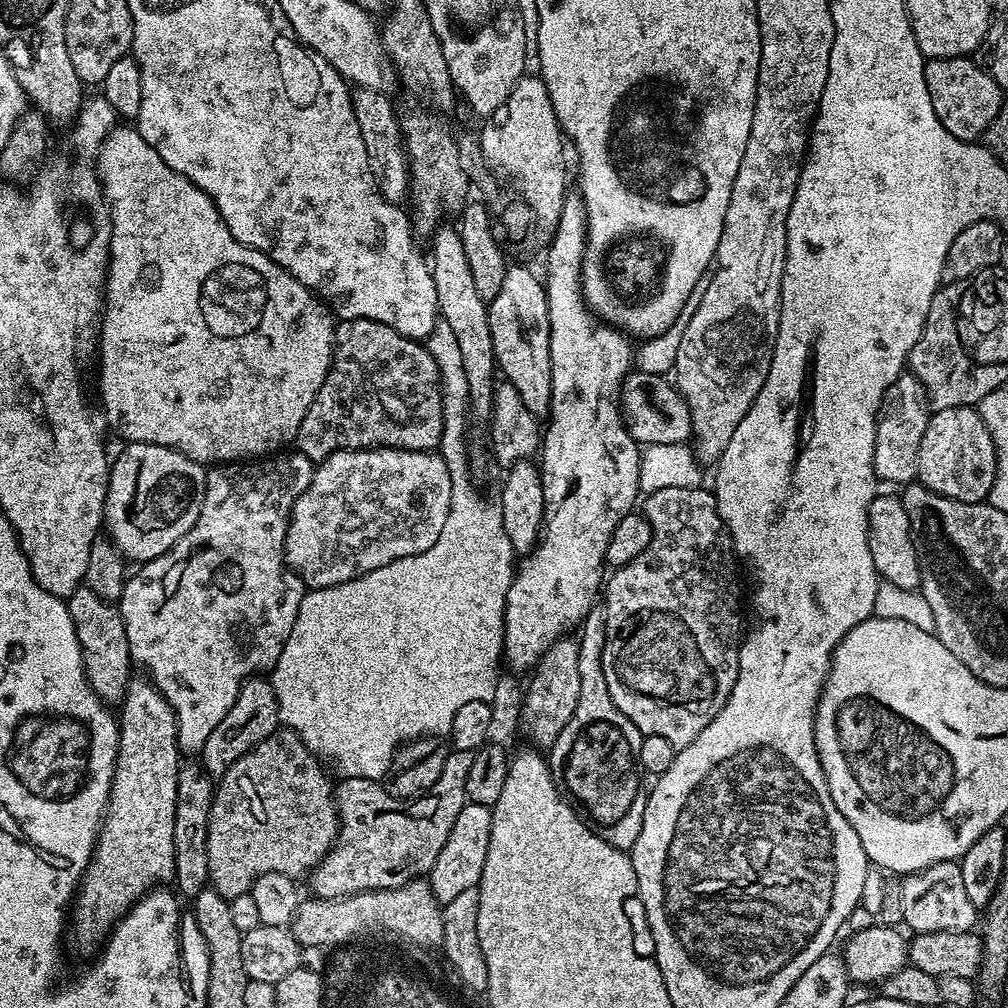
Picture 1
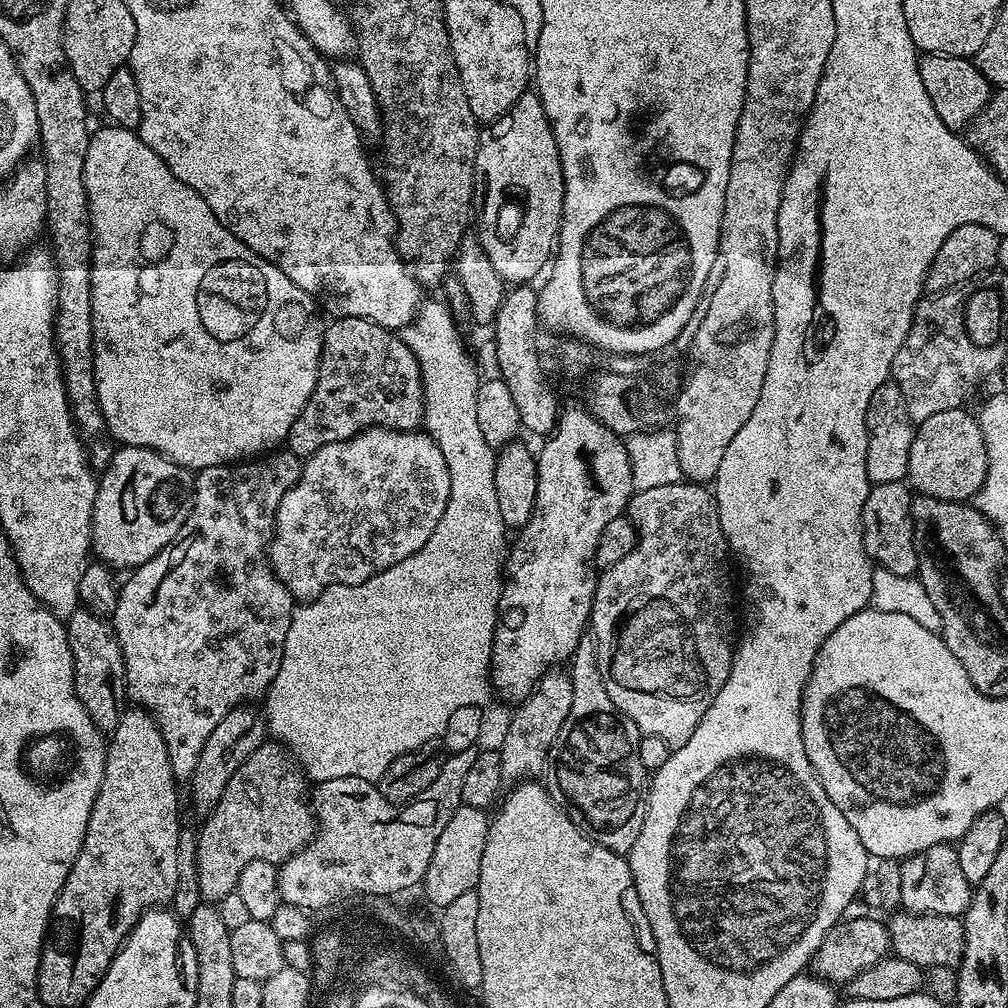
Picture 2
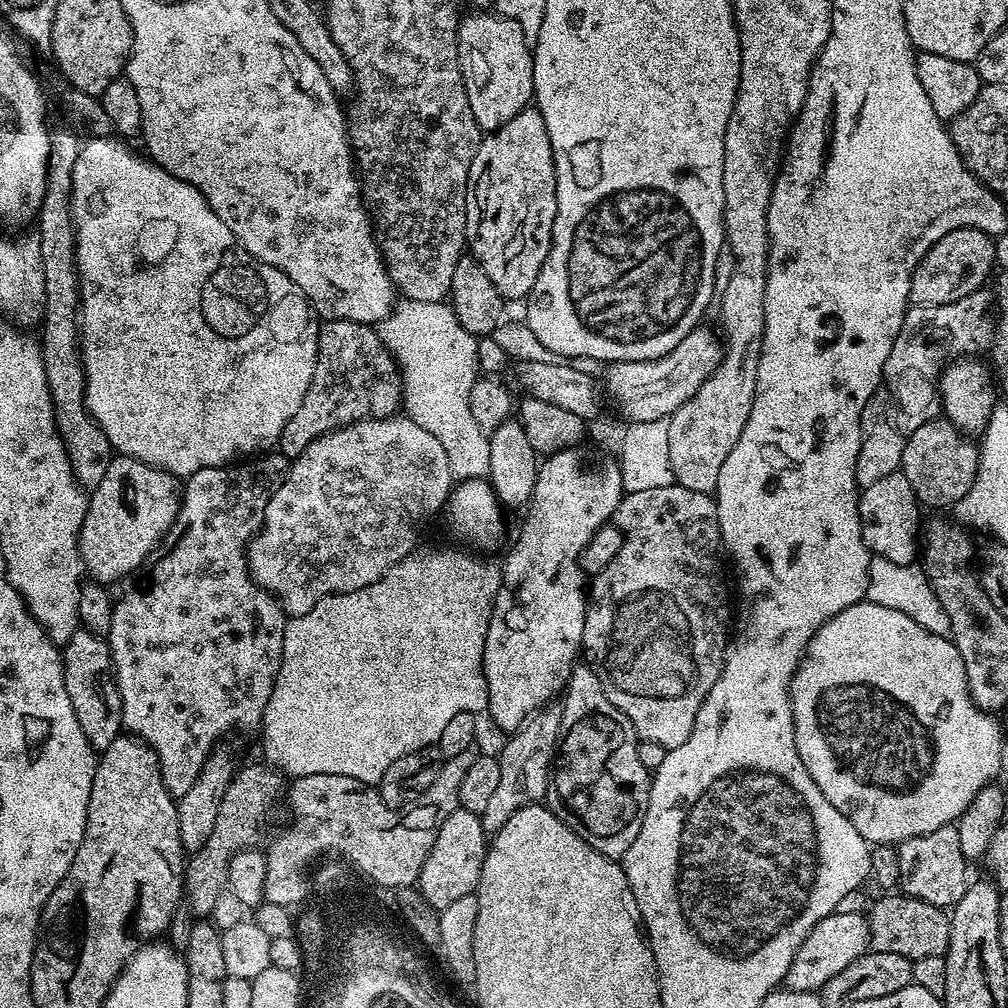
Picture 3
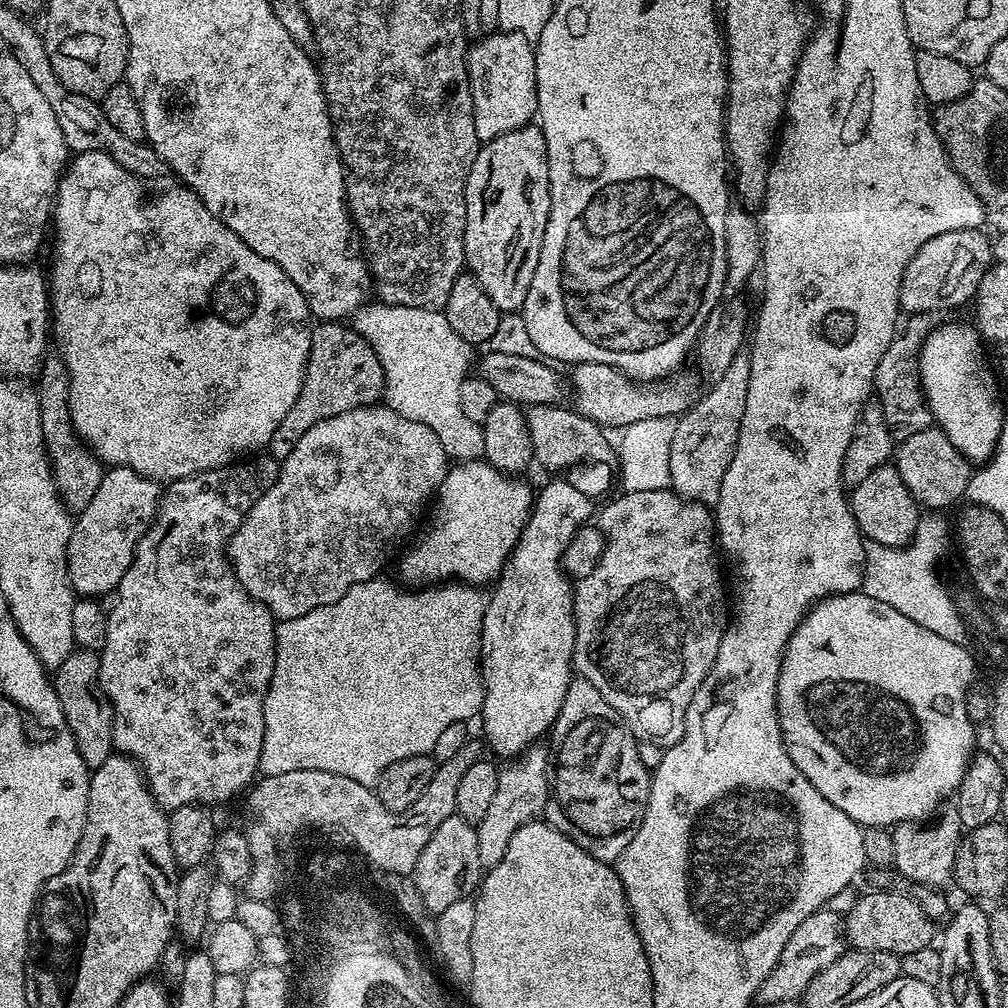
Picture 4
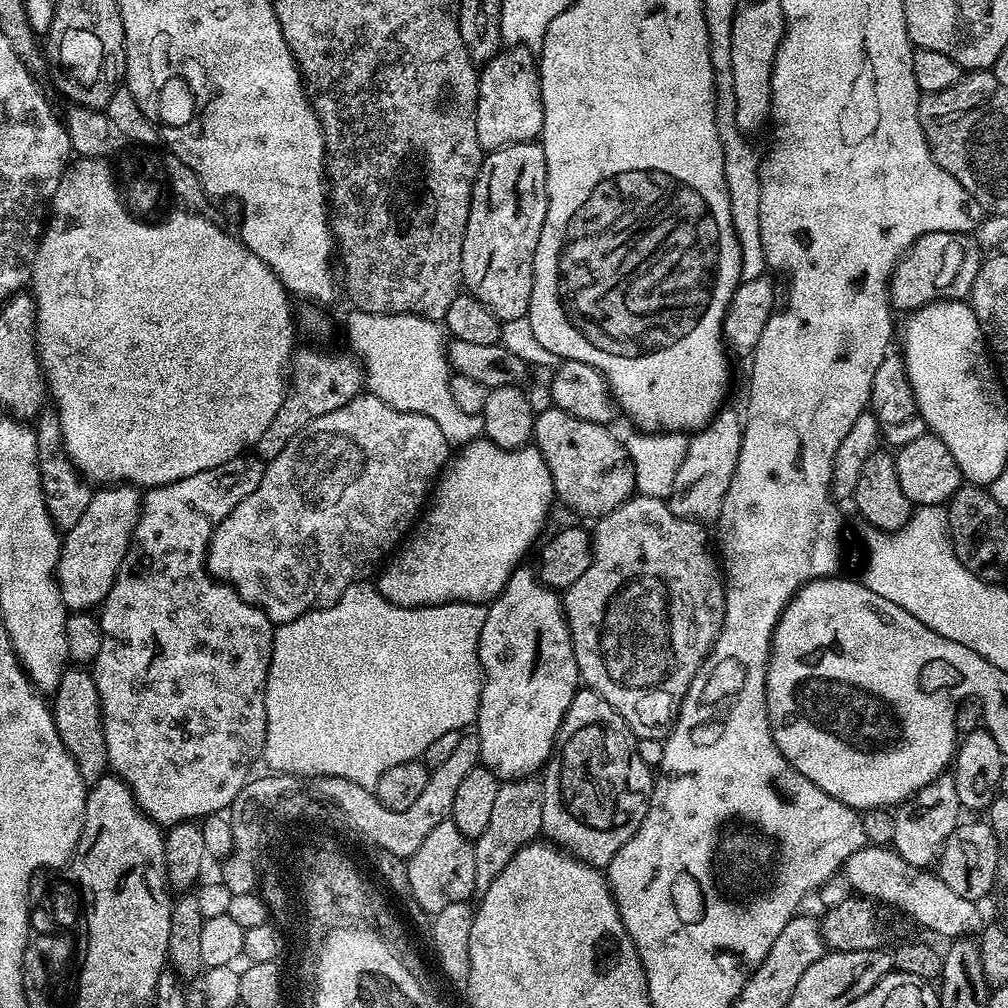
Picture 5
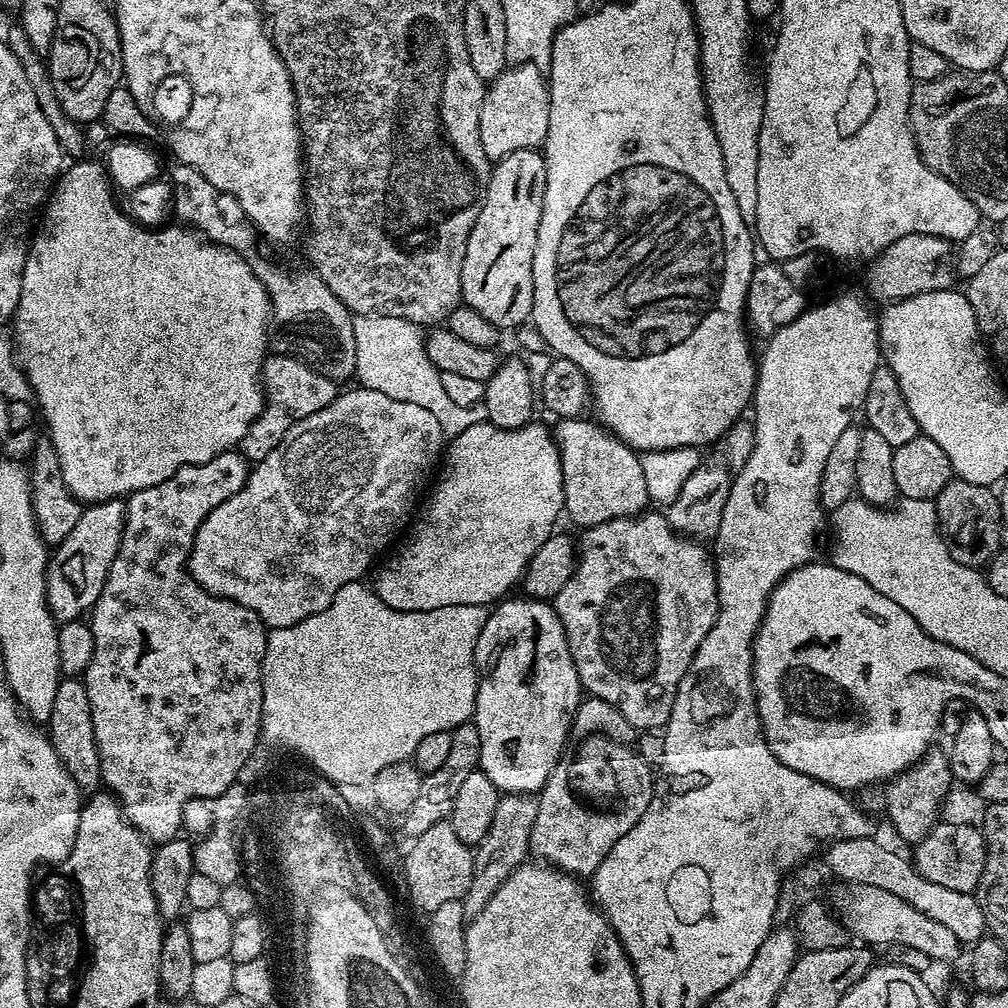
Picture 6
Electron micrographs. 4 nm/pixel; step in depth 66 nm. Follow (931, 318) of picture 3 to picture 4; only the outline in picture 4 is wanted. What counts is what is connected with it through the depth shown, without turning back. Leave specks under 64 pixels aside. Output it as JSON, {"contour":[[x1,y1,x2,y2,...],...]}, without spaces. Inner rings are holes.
{"contour":[[920,314,909,315,907,319,908,325,905,328,903,325,897,331,890,346,886,346,886,354,882,354,882,362,878,362,878,370,872,374,875,399,882,406,882,414,896,442,910,438,910,434,918,434,918,430,926,430,934,424,932,412,924,400,924,389,920,387,920,349,924,347,930,324]]}

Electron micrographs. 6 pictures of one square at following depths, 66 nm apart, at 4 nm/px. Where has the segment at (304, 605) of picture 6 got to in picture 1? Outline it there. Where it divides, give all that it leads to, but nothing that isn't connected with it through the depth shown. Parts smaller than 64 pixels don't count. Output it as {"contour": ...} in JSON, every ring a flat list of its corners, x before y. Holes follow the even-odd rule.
{"contour":[[351,448,345,452,330,454,315,465,310,486,297,498,288,514,284,560,288,563,289,568,299,576,305,589,311,590,326,586,338,586,342,582,350,582,370,570,378,570,378,566,386,566,398,558,421,554,424,550,429,550,430,546,434,546,434,542,438,542,438,534,441,533,442,526,446,523,446,514,450,514,451,493,452,483,450,482,448,464,436,450,411,452,405,448]]}

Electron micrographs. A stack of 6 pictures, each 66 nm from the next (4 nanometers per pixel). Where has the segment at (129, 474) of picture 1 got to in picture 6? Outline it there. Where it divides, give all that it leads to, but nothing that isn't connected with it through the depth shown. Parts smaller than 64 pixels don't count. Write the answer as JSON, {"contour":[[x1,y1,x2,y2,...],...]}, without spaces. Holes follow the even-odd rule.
{"contour":[[123,499,87,505,81,511,74,530,70,530,70,534,66,534,66,538,55,545,48,561,48,571,44,573,44,581,48,609,60,624,81,619,98,602,102,586,106,586,106,574,110,574,110,566,118,554,124,533,125,511]]}

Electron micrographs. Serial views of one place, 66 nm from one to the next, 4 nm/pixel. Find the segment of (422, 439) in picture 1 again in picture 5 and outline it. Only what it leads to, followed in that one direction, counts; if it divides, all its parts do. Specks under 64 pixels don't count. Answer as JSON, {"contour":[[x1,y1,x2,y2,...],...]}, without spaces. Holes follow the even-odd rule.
{"contour":[[301,347,290,361,290,383,287,385,284,401,270,426,266,426,266,434,256,443,255,455,267,462,282,454,282,446,294,438,314,418,322,418,322,414,330,414,330,410,338,410,346,406,353,398,361,395,365,387,365,373,360,360,347,351,337,356,323,356,312,348]]}

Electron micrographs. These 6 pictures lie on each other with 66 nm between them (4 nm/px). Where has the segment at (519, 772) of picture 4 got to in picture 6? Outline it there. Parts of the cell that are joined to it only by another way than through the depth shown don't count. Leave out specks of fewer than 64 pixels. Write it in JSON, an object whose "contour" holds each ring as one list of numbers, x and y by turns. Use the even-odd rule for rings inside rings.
{"contour":[[504,794,498,802,498,810,494,810,494,822,490,822,490,830,482,842,474,848,474,867,472,881,468,893,464,895,464,915,471,918,482,914,486,902,510,878,514,869,529,859,530,830,534,830,534,818,538,814,536,800,528,794]]}

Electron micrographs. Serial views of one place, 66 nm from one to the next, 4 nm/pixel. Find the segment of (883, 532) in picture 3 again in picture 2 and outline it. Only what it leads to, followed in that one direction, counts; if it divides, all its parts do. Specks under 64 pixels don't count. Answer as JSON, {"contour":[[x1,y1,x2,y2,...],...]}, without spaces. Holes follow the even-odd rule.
{"contour":[[882,482,869,487,866,506,862,506,860,525,864,535,864,549,873,565,890,570,890,574,916,576,918,554,912,529,912,501,914,493,907,483]]}

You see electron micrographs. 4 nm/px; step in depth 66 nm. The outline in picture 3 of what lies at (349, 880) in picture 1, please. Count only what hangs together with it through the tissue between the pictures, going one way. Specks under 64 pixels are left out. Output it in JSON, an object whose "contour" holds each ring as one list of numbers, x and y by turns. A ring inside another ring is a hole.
{"contour":[[470,747,462,754,447,757,440,767,440,800,433,804,420,802,407,810,388,807,373,785,342,774,295,777,287,785,286,800,288,796,288,808,296,821,266,848,265,901,286,909,291,909,292,904,303,905,310,896,310,880,304,877,304,871,309,871,310,858,322,851,345,856,362,875,373,880,373,885,385,890,413,887,420,879,422,866,426,866,426,854,430,854,442,822,460,807,458,786,462,786,462,778,477,755,477,749]]}

